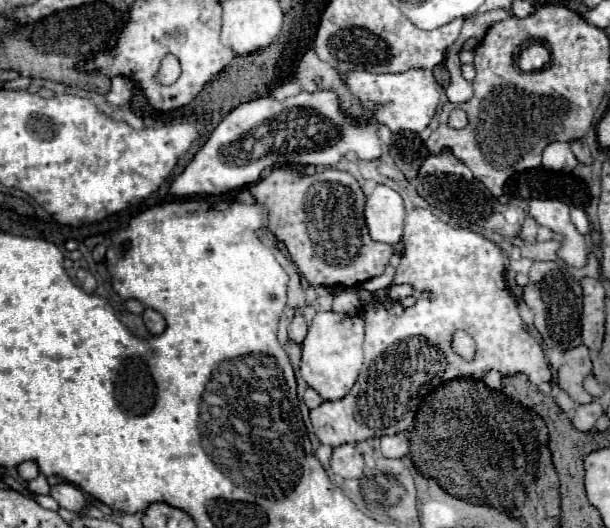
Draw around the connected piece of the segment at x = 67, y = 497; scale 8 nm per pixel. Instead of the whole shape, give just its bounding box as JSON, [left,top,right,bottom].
[50,482,86,512]

